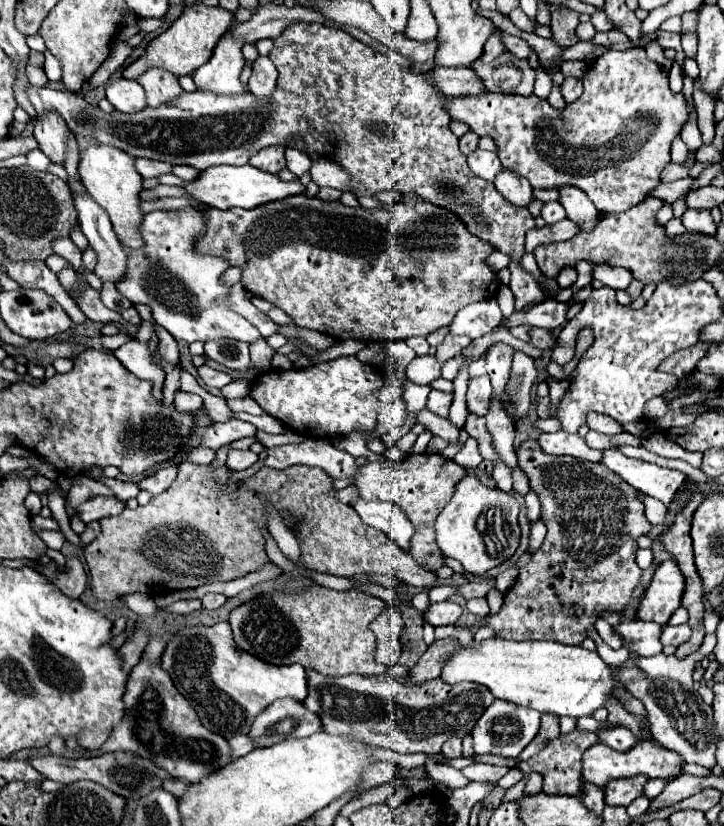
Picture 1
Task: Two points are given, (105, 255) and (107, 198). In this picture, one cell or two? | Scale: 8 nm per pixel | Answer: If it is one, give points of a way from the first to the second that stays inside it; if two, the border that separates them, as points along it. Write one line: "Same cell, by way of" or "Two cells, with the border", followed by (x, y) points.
Two cells, with the border (86, 192), (101, 209), (105, 210), (105, 213), (108, 213), (113, 233), (116, 233), (123, 247)

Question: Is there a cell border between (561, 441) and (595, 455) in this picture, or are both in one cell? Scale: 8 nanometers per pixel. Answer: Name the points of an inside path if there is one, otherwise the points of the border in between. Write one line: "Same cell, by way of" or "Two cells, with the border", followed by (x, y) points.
Same cell, by way of (577, 447)

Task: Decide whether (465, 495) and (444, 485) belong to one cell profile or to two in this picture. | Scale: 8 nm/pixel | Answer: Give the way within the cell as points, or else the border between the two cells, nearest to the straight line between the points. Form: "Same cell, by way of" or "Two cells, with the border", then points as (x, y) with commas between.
Two cells, with the border (445, 557), (436, 542), (435, 525), (438, 516), (452, 499), (457, 483), (466, 474), (475, 474), (479, 475), (481, 481), (486, 486), (493, 487)

